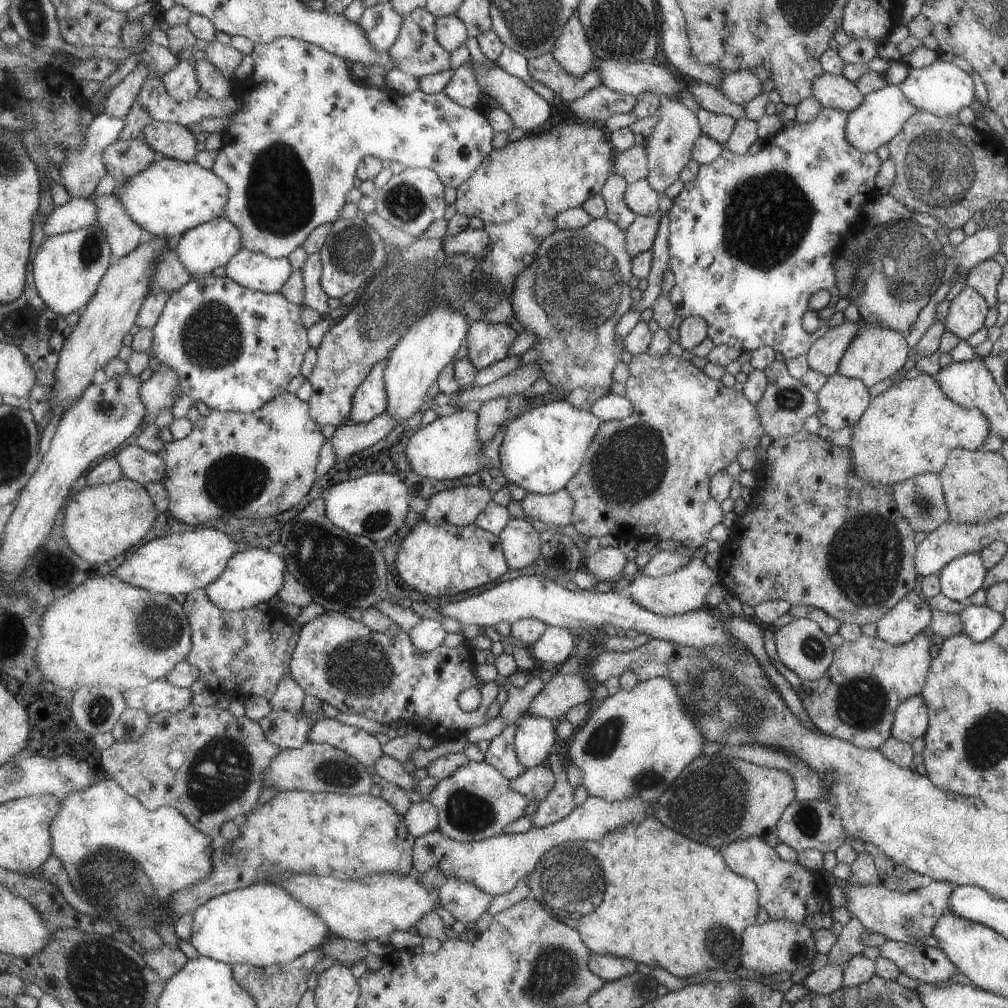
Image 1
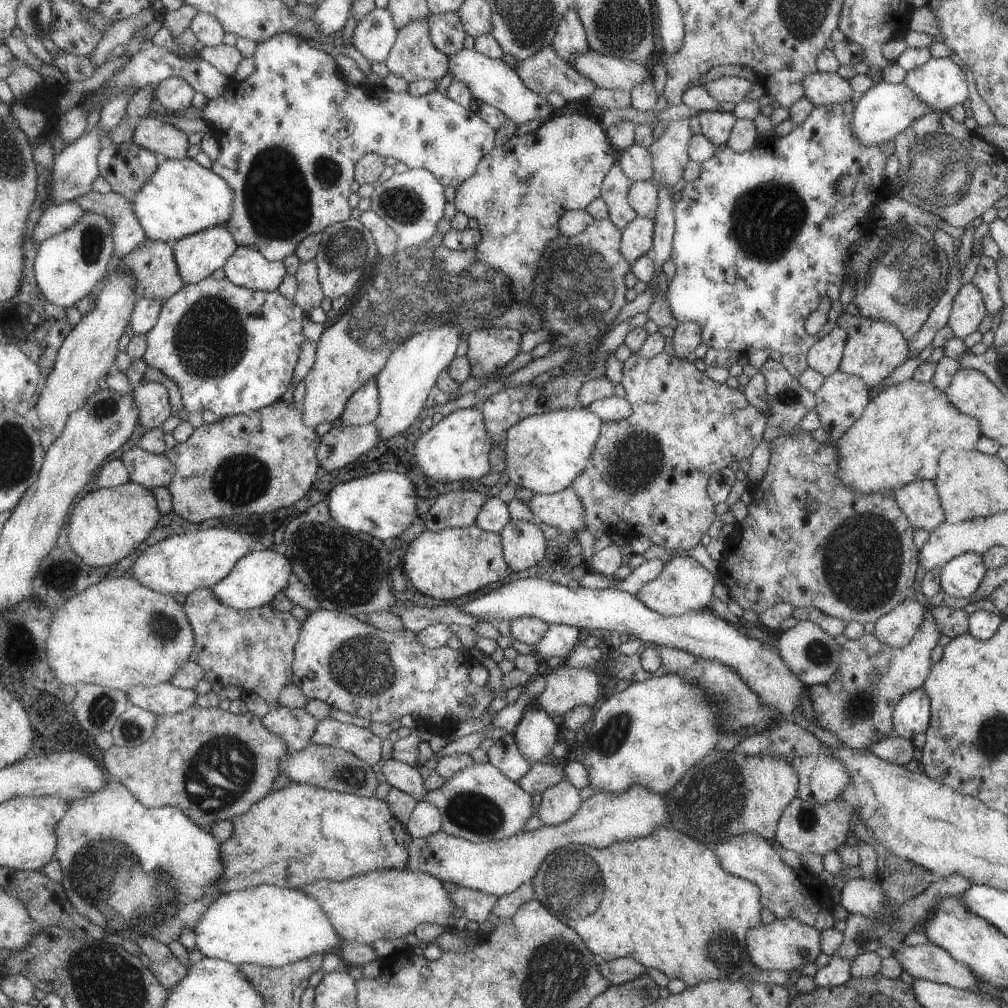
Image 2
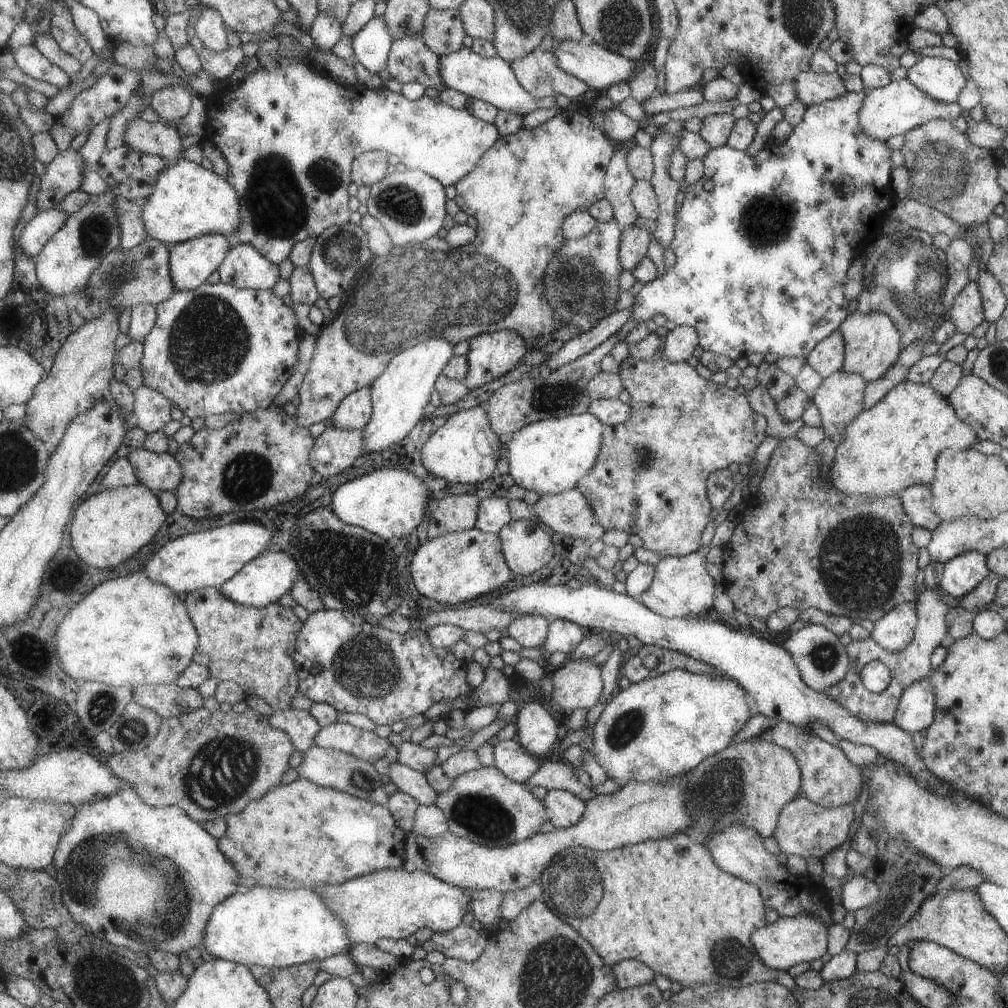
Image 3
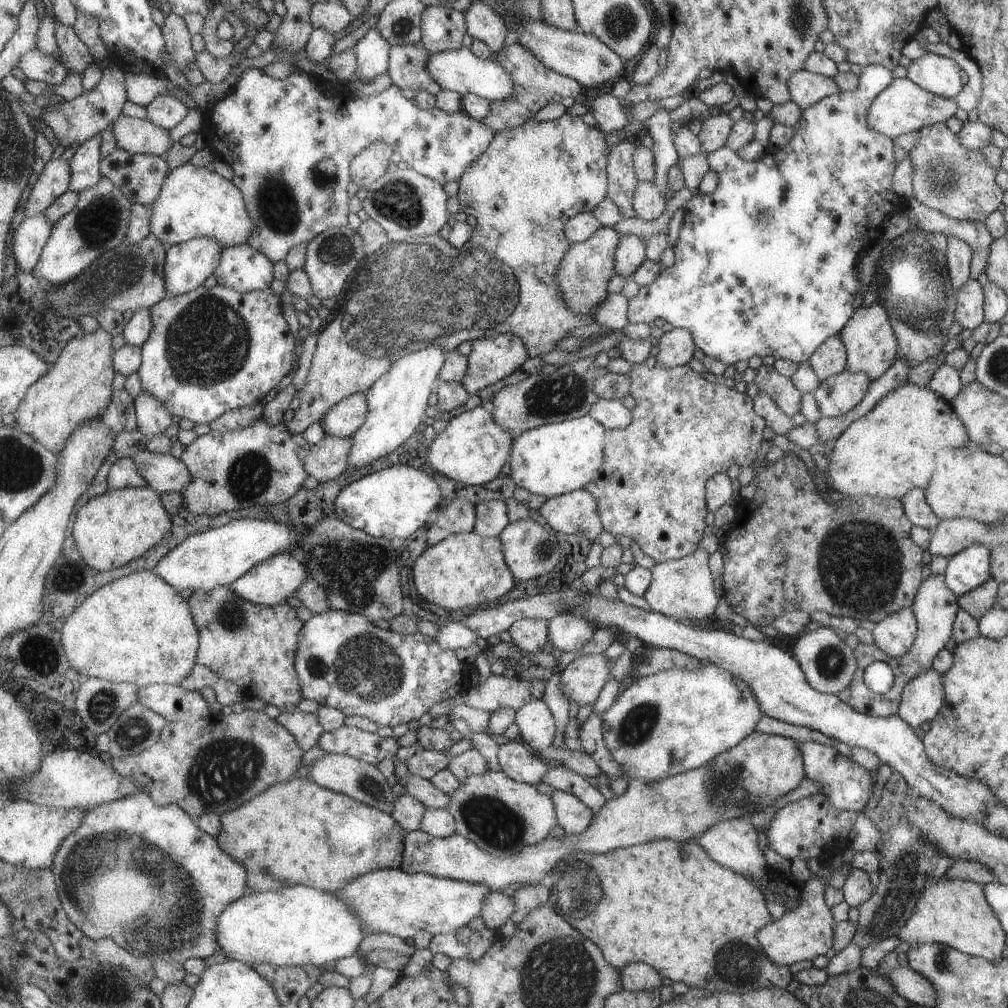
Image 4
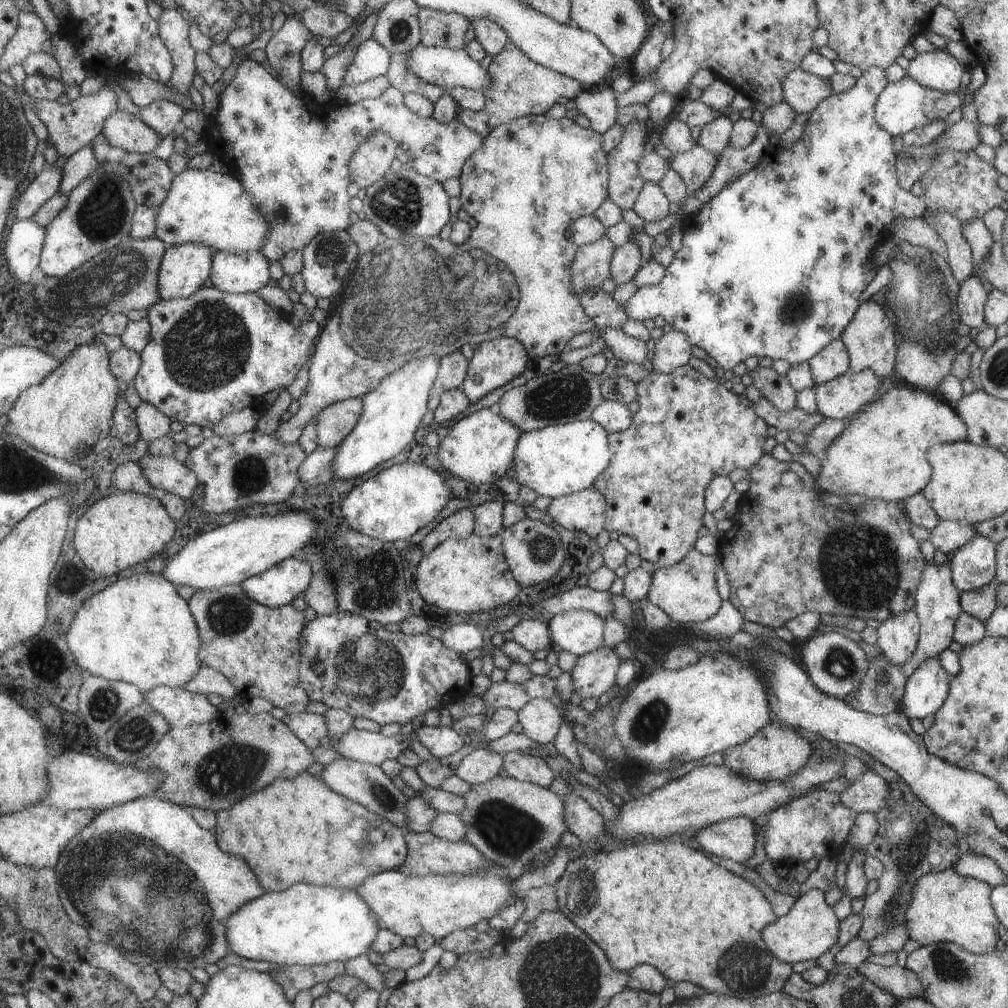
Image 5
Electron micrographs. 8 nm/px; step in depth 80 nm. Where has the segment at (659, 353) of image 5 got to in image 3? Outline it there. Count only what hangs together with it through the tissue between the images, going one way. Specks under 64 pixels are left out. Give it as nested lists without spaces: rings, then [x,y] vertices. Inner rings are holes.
[[[685,325],[674,327],[661,339],[661,356],[670,363],[686,361],[698,345],[698,333]]]

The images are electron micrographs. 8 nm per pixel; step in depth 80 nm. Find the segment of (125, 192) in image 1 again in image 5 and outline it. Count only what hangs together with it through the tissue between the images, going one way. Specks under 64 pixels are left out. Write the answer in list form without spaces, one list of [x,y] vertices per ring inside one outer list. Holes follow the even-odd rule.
[[[186,169],[174,178],[167,198],[158,208],[156,236],[169,246],[197,243],[215,252],[227,251],[238,255],[259,253],[266,246],[269,222],[232,170],[216,173],[208,169]]]

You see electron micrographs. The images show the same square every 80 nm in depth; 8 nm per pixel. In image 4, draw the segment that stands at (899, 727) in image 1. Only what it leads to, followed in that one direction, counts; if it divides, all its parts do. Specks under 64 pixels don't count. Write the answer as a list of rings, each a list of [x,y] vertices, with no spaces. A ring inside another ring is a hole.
[[[929,668],[922,674],[914,676],[902,688],[901,702],[896,715],[913,729],[925,720],[930,721],[938,714],[945,693],[943,692],[942,675]]]

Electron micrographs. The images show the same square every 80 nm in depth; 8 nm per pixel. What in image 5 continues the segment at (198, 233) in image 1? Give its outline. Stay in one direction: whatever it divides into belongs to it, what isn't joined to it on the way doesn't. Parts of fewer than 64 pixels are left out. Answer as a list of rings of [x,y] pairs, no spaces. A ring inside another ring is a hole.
[[[204,244],[169,246],[159,273],[163,299],[186,299],[209,280],[215,251]]]

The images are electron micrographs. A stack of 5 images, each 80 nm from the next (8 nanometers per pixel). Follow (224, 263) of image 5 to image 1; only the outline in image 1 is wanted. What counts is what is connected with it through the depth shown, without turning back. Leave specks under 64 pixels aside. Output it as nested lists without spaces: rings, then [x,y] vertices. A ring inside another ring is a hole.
[[[243,247],[230,260],[226,271],[229,277],[243,286],[264,293],[279,293],[294,266],[288,257],[274,259]]]

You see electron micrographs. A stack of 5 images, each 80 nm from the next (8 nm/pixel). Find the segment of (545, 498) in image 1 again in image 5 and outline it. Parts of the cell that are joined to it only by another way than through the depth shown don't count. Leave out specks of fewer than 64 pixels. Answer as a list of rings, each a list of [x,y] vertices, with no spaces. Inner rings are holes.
[[[589,488],[555,497],[546,510],[559,526],[595,538],[604,529],[605,505],[603,495]]]

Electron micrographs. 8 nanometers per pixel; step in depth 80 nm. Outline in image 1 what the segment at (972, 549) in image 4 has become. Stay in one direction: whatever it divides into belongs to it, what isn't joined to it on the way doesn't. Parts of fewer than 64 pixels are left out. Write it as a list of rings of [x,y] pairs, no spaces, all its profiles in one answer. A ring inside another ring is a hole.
[[[965,553],[950,560],[937,574],[941,594],[965,603],[970,594],[982,587],[986,567],[979,553]]]

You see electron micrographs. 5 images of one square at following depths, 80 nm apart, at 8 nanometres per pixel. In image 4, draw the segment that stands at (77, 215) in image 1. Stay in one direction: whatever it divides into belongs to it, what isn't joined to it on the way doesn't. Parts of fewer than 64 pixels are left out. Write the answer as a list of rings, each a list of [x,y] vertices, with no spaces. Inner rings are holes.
[[[43,213],[27,217],[14,232],[12,249],[22,272],[36,270],[46,242],[51,238],[54,222]]]

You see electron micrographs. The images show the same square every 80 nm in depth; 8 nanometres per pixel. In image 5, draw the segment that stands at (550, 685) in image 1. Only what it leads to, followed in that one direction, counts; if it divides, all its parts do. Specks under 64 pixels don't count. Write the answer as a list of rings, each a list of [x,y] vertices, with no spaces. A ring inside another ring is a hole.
[[[599,647],[588,653],[575,656],[570,677],[581,700],[584,698],[598,698],[610,690],[615,682],[619,658],[610,647]]]

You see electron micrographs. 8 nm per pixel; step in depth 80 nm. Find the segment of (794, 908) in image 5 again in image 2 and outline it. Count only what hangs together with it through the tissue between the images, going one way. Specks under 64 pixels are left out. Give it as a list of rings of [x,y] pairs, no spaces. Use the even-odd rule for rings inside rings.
[[[774,919],[769,924],[750,928],[746,932],[746,949],[750,961],[759,970],[782,970],[790,972],[823,956],[821,931],[795,919]]]

